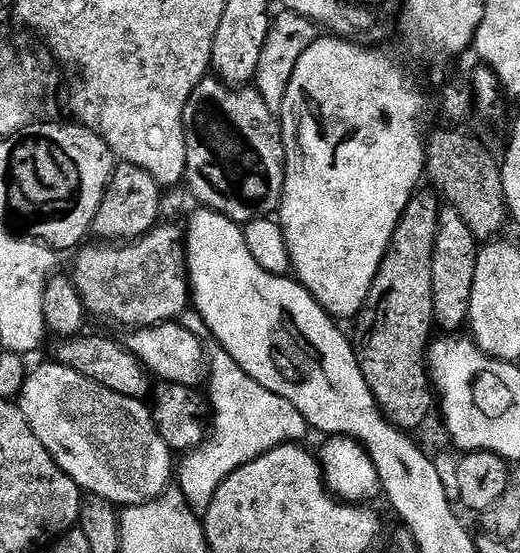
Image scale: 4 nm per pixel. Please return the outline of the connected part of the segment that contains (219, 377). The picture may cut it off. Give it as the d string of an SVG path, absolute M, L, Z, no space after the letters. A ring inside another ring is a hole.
M214 349L208 355L208 411L212 422L208 434L193 451L181 456L182 464L176 467L176 487L182 491L192 509L199 517L208 513L208 505L212 505L212 497L216 497L216 489L236 469L248 465L257 455L268 453L274 447L284 443L301 444L302 438L308 434L304 417L292 404L284 401L276 393L264 389L232 357L227 351Z

